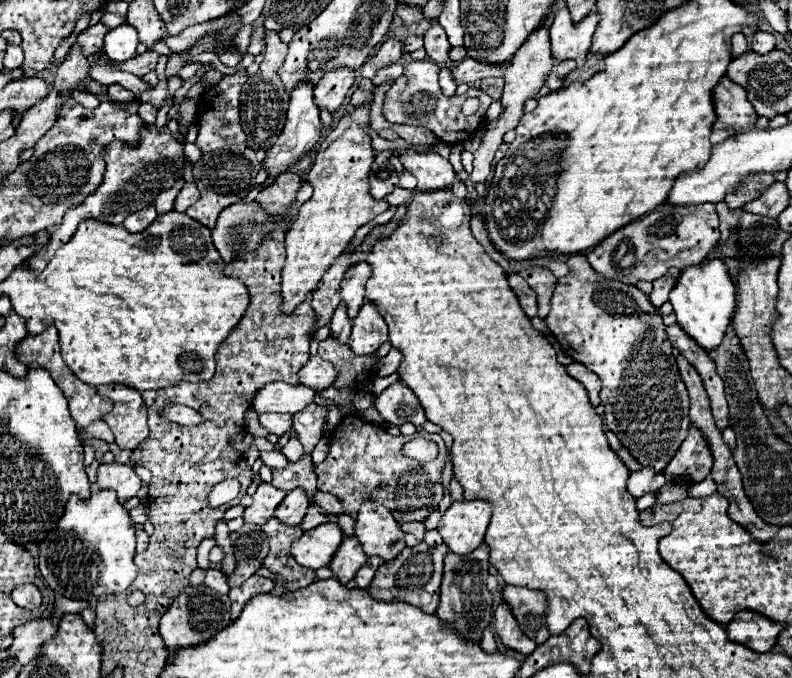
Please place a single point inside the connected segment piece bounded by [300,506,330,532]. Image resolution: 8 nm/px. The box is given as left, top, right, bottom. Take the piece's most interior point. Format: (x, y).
(314, 518)

